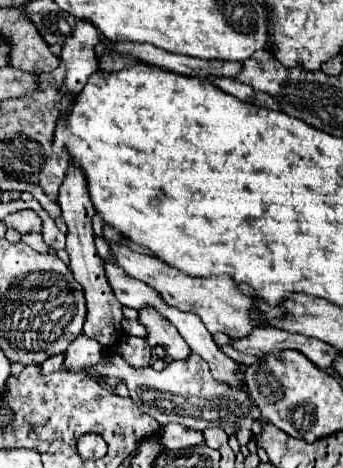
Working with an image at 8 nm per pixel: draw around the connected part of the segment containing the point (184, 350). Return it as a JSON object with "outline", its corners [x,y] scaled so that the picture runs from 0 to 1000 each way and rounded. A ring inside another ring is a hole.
{"outline":[[[446,654],[405,662],[405,688],[434,714],[429,731],[440,739],[475,739],[504,769],[539,769],[539,761],[557,756],[557,744],[539,735],[516,701],[504,701],[504,692],[493,692],[493,684],[481,684]]]}

